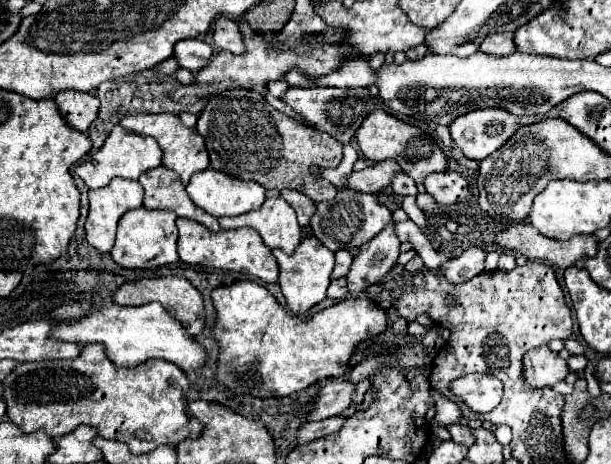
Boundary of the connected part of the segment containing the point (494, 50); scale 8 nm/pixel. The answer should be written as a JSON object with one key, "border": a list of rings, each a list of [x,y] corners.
{"border":[[[512,32],[506,34],[490,34],[482,44],[480,44],[480,50],[484,54],[494,54],[494,56],[508,56],[508,54],[514,54],[516,52],[516,46],[514,46],[514,40],[512,40]]]}

